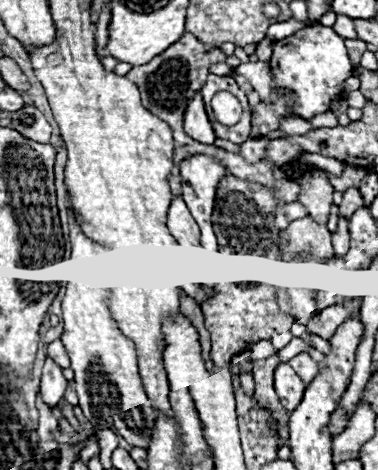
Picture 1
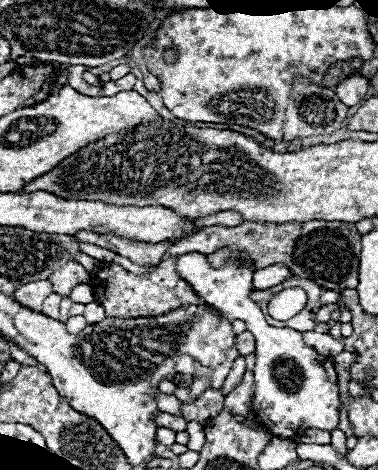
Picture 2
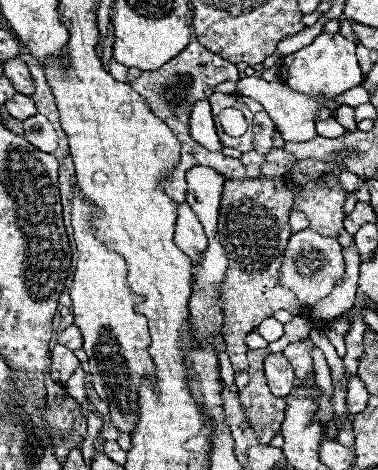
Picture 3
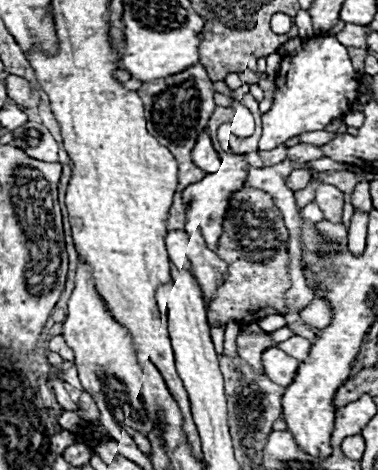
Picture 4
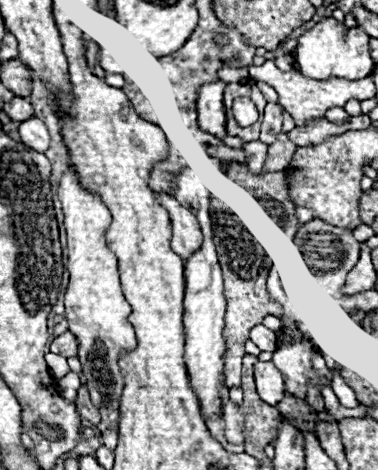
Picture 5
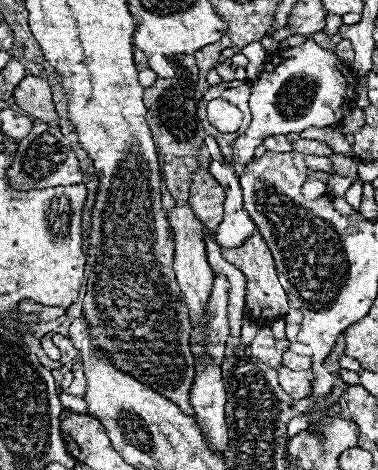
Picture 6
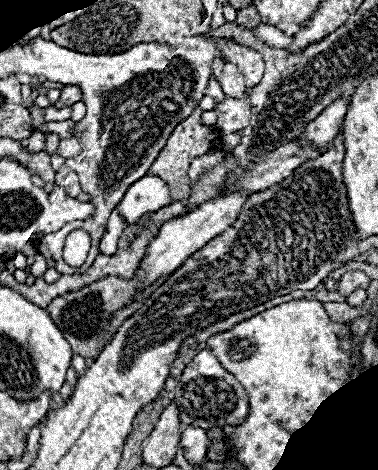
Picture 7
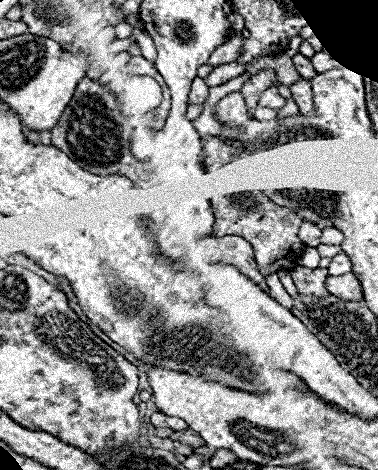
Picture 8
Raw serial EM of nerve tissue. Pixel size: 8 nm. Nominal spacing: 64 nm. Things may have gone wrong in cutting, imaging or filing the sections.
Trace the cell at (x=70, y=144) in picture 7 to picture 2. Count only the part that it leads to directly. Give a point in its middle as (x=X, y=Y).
(x=185, y=365)

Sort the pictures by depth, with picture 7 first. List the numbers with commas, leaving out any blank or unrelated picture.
7, 6, 2, 8, 4, 1, 3, 5

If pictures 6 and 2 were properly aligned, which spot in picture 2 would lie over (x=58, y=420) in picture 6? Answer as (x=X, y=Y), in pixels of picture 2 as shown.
(x=53, y=60)

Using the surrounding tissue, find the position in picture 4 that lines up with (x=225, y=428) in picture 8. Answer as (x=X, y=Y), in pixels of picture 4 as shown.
(x=103, y=384)

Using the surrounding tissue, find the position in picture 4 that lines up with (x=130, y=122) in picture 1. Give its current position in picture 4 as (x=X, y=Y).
(x=135, y=144)

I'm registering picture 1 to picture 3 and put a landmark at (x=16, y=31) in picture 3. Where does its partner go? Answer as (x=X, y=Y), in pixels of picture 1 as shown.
(x=7, y=32)

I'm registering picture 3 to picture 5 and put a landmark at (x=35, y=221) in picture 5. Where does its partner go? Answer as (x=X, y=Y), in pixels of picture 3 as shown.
(x=40, y=216)

